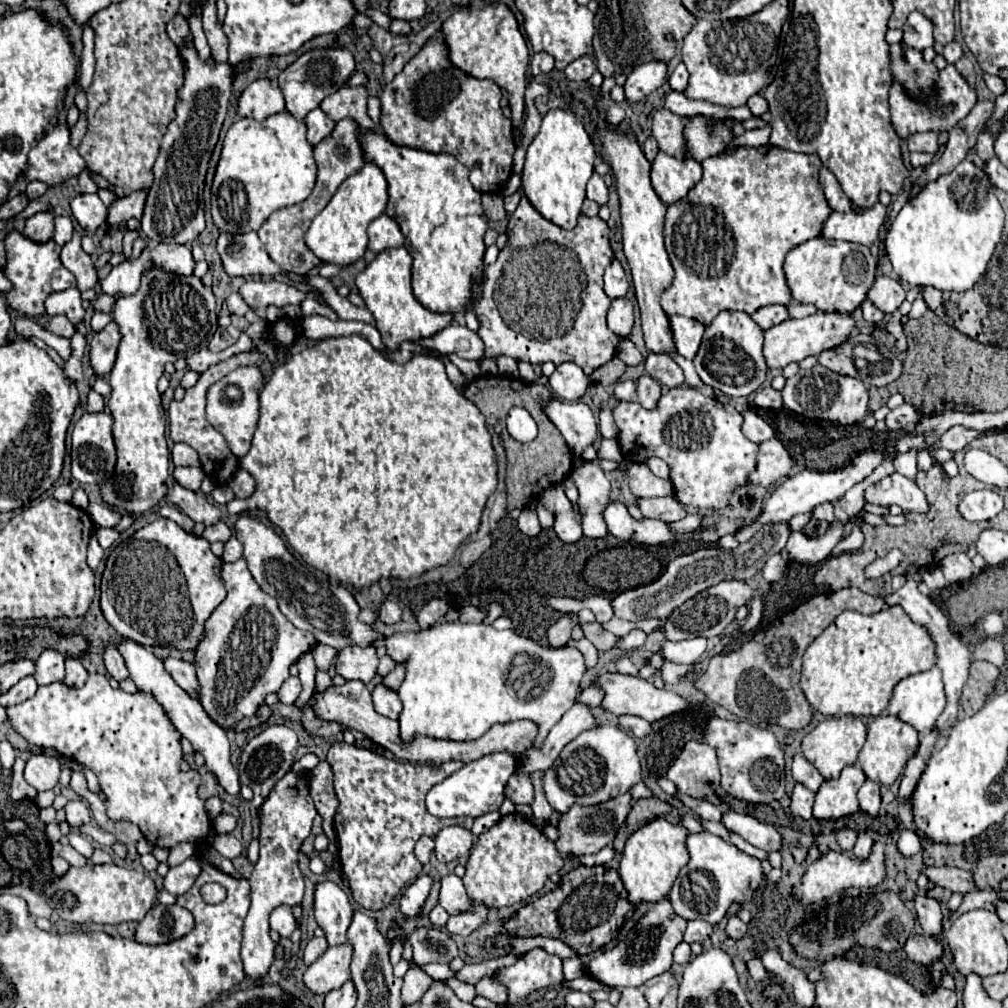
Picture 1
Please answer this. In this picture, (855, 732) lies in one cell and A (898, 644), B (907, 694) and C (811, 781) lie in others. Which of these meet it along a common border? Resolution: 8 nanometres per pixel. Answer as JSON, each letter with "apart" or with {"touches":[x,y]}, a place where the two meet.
{"A":{"touches":[845,715]},"B":"apart","C":{"touches":[812,764]}}

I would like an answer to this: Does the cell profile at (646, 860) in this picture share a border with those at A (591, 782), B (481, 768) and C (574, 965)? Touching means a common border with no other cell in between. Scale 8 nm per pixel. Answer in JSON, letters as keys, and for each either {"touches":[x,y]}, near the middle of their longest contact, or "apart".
{"A":"apart","B":"apart","C":"apart"}

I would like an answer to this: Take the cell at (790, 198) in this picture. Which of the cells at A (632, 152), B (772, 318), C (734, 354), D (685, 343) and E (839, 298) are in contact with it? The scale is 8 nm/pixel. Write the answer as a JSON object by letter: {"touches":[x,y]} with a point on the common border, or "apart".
{"A":{"touches":[669,260]},"B":{"touches":[769,304]},"C":{"touches":[729,310]},"D":{"touches":[688,317]},"E":{"touches":[784,260]}}

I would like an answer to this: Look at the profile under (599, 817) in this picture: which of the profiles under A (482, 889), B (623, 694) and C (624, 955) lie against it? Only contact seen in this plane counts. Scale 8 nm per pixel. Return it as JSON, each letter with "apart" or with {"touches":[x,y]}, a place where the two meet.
{"A":{"touches":[557,849]},"B":"apart","C":"apart"}

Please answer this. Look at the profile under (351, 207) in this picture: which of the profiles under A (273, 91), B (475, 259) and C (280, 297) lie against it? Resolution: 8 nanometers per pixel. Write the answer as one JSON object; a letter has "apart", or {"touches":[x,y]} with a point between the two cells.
{"A":"apart","B":{"touches":[385,180]},"C":"apart"}

